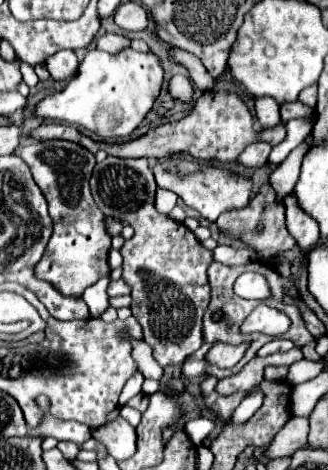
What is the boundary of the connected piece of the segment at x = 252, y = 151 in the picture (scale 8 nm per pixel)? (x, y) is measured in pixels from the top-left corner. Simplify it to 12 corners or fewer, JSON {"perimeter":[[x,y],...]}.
{"perimeter":[[268,143],[248,145],[238,163],[244,167],[268,165]]}

